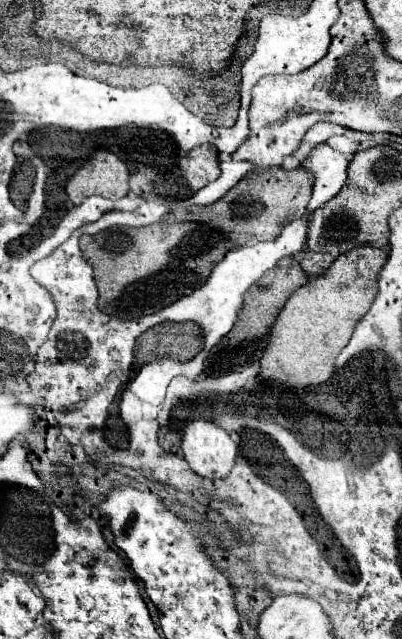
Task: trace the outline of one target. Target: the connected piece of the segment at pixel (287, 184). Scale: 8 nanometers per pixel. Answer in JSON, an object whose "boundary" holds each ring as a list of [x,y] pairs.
{"boundary":[[[280,167],[274,169],[254,169],[246,177],[240,179],[232,191],[228,191],[222,199],[218,199],[214,205],[208,207],[192,207],[184,211],[172,211],[170,217],[174,221],[198,221],[212,225],[216,231],[224,233],[232,243],[246,245],[246,243],[258,243],[258,241],[272,241],[276,239],[282,229],[306,215],[306,205],[312,193],[312,175],[304,169],[292,169],[284,171]]]}

